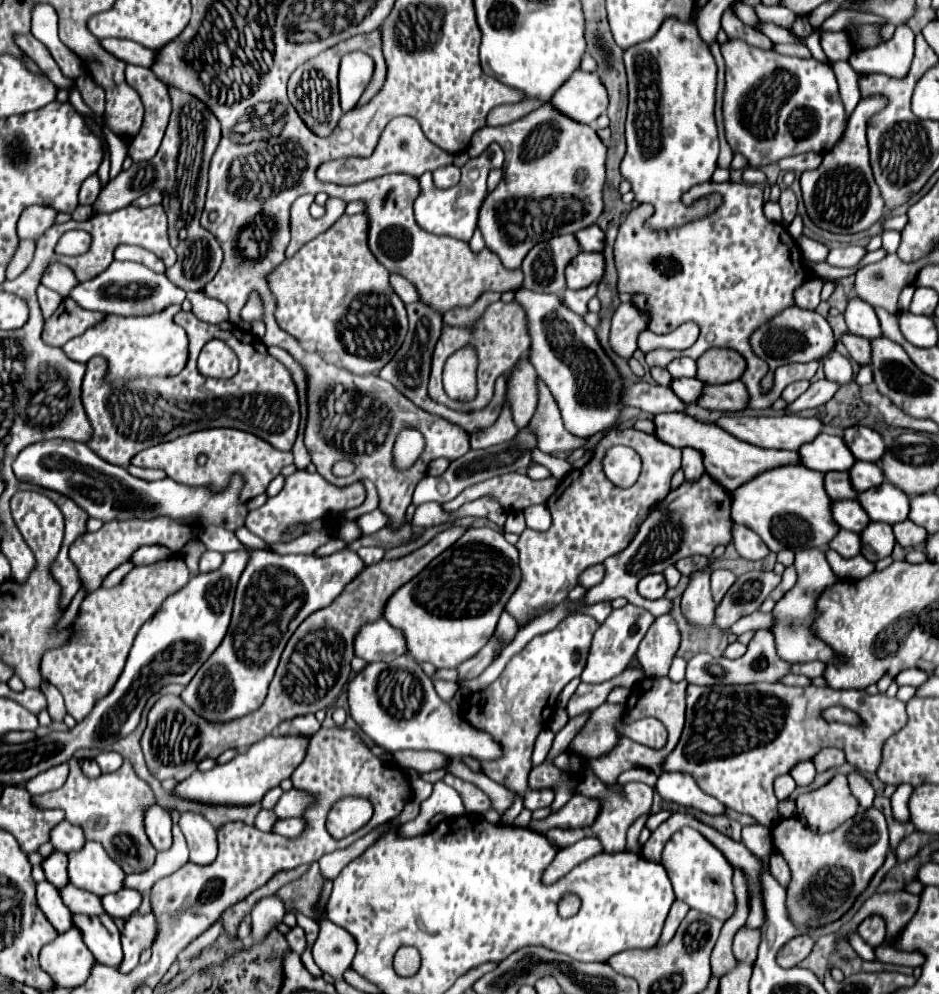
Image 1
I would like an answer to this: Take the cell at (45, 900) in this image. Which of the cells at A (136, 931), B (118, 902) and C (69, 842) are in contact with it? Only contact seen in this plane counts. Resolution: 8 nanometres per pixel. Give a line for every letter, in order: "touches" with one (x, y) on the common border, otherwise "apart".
A: apart
B: apart
C: apart

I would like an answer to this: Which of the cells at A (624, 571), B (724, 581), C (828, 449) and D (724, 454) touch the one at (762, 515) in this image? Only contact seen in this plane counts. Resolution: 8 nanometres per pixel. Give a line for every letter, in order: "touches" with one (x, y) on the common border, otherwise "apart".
A: touches (729, 510)
B: apart
C: touches (811, 469)
D: touches (762, 471)

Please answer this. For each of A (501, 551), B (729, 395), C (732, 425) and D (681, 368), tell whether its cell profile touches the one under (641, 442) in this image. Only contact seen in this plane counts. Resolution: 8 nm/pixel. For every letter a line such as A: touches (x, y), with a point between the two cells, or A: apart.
A: touches (519, 574)
B: apart
C: apart
D: apart

